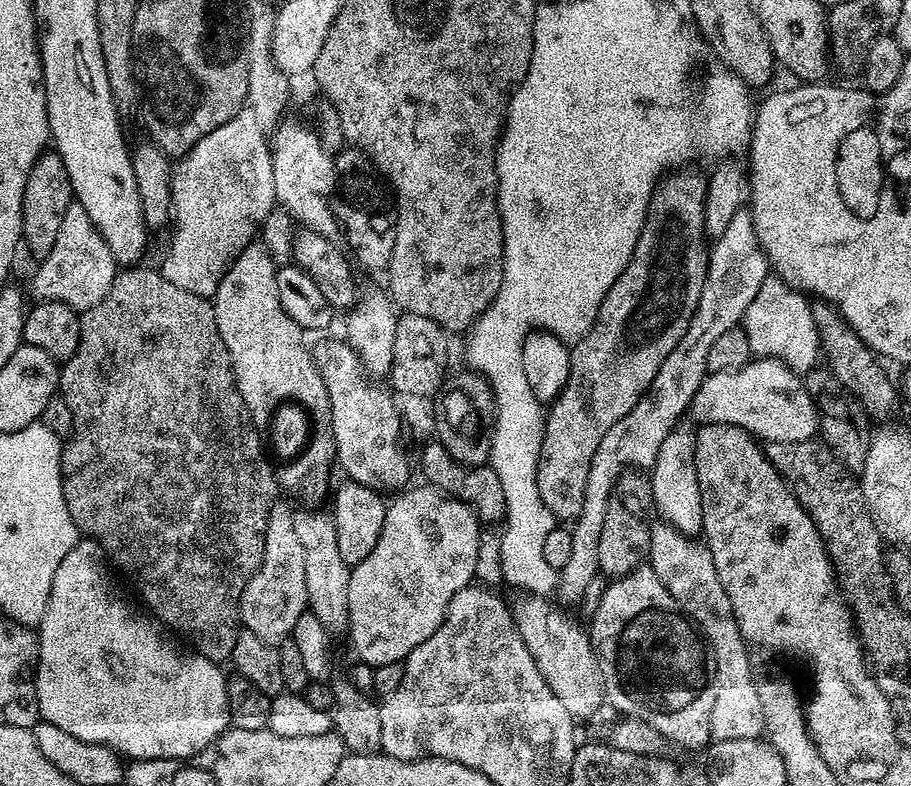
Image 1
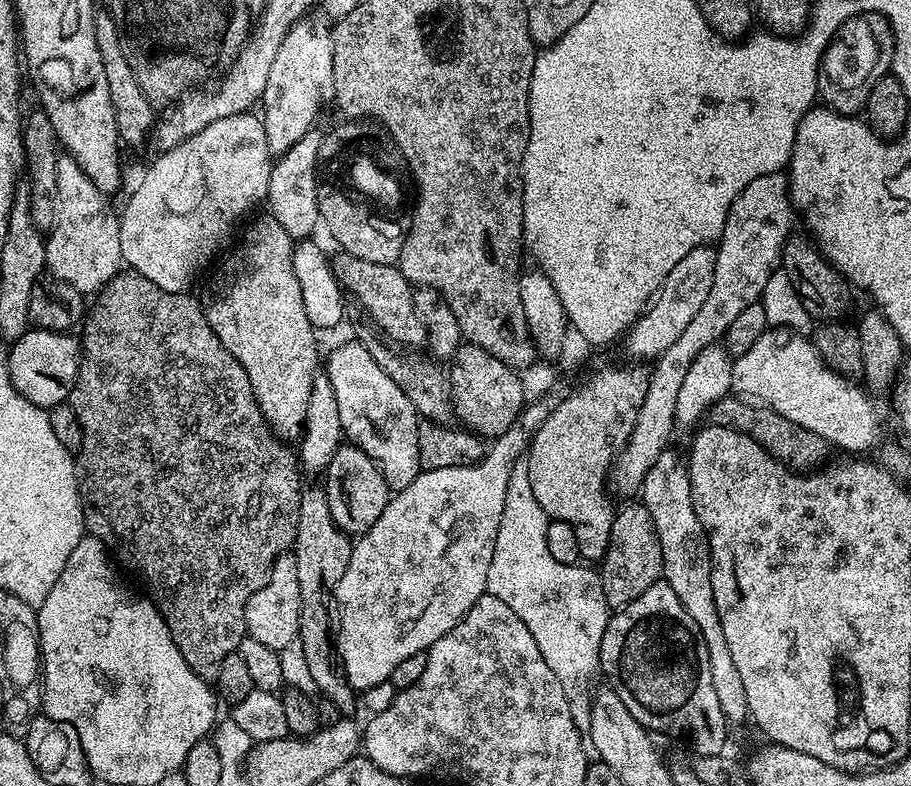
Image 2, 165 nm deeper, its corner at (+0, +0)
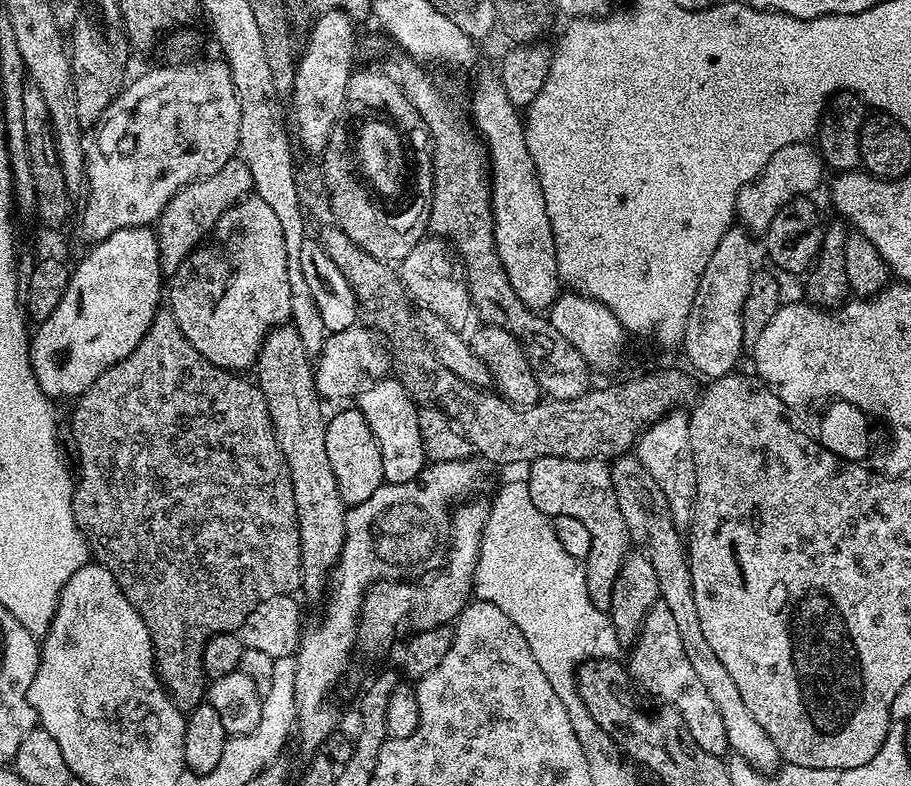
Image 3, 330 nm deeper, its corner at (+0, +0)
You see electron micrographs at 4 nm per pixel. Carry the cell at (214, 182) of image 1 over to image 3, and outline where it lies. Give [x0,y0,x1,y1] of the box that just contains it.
[154,158,252,274]

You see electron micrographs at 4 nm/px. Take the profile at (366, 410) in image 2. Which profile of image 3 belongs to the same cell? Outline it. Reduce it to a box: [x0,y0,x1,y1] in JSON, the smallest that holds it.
[358,378,426,484]

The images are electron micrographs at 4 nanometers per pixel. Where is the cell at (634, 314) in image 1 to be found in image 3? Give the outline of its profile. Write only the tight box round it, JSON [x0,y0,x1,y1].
[526,456,630,609]

